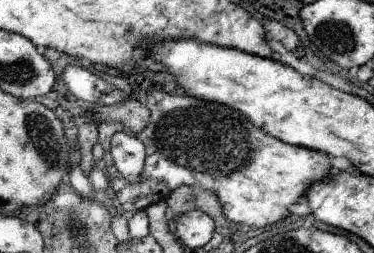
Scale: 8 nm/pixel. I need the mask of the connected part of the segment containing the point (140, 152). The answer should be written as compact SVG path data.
M114 133L110 137L109 155L112 156L115 171L130 184L140 184L146 161L144 143L139 135L132 137L128 133Z

